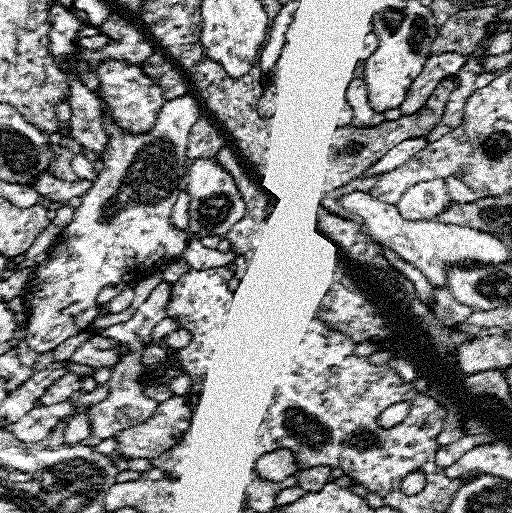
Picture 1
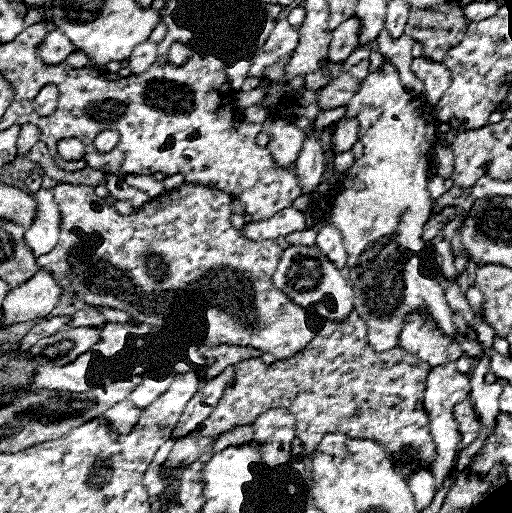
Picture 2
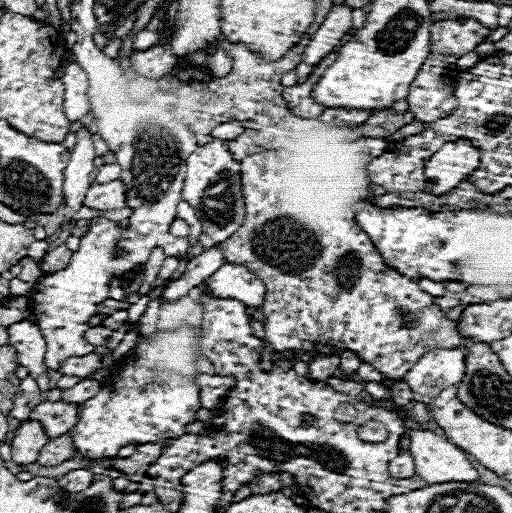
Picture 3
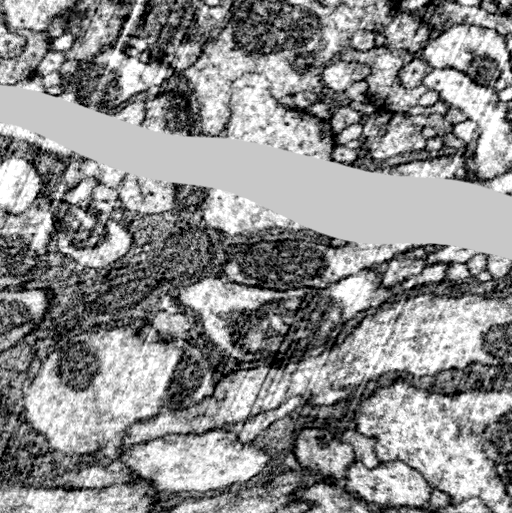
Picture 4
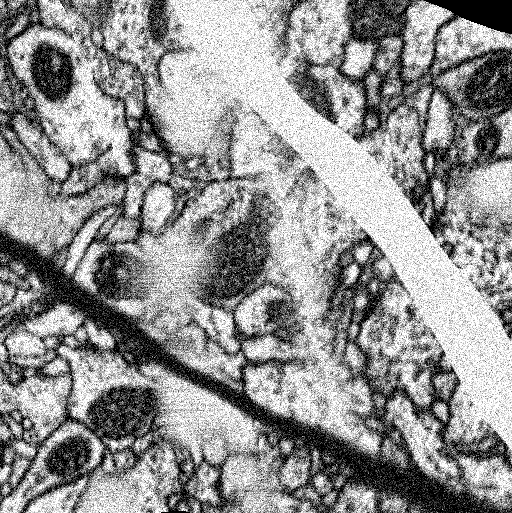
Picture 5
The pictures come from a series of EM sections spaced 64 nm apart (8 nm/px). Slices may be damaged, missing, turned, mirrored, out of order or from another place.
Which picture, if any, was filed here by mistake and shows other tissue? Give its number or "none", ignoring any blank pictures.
4

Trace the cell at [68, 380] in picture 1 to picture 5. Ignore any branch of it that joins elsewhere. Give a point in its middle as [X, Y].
[352, 510]

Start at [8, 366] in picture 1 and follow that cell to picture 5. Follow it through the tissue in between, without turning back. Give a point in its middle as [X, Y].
[239, 473]

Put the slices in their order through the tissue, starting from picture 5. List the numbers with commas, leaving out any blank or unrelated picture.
5, 3, 2, 1

